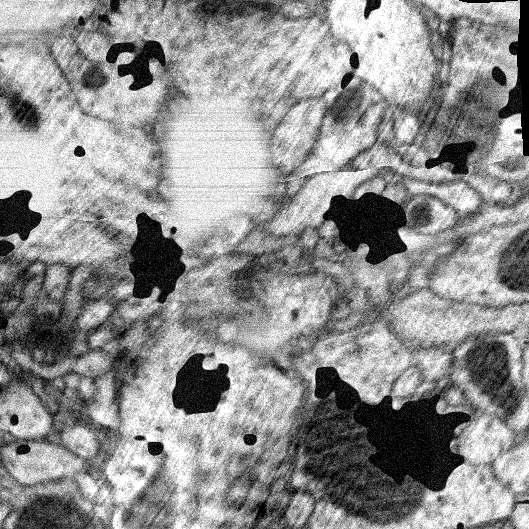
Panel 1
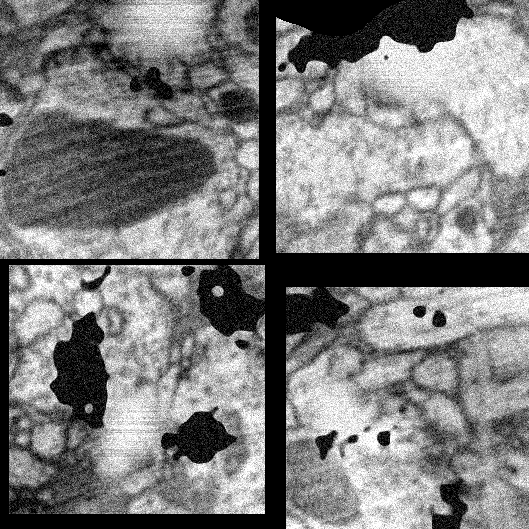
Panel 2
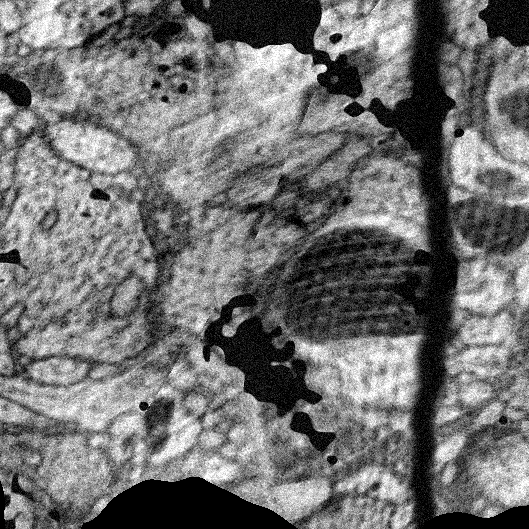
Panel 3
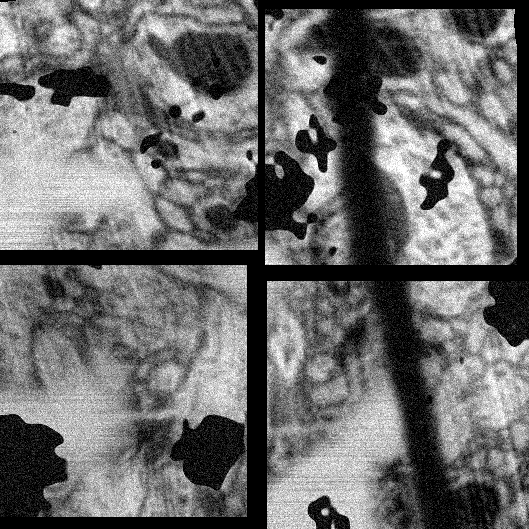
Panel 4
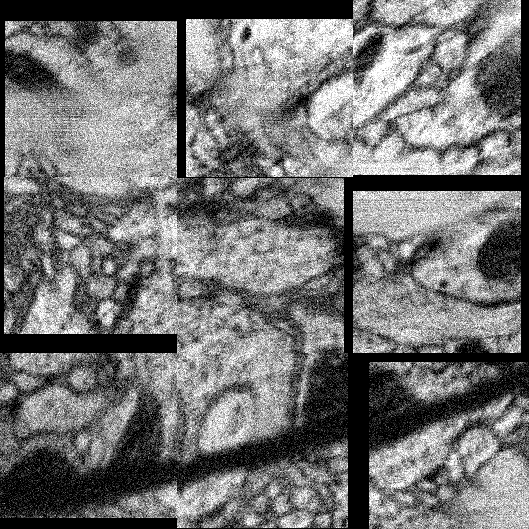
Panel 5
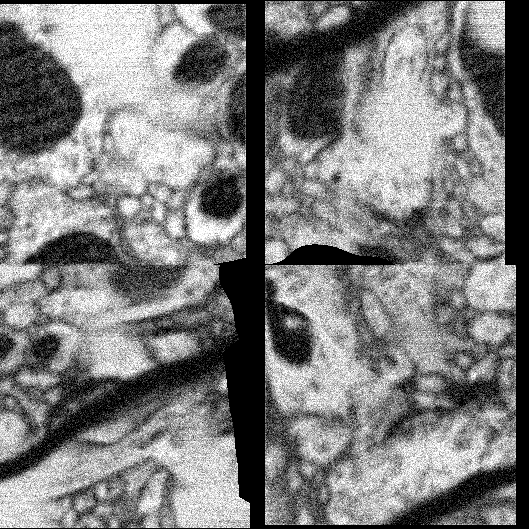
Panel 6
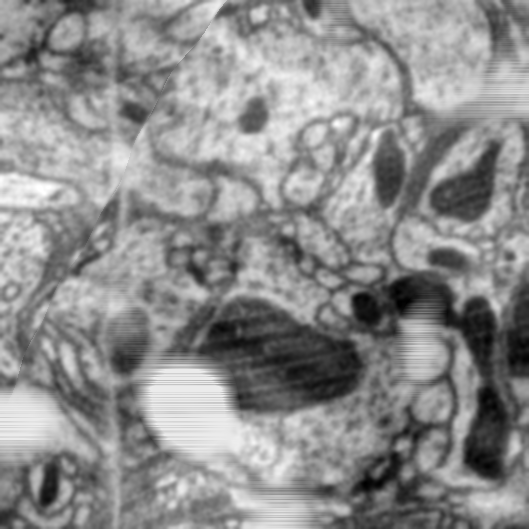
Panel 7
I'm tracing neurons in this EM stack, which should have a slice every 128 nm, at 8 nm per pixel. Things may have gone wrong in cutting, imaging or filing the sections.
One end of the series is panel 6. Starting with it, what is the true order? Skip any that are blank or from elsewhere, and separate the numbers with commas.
6, 5, 1, 4, 2, 7, 3

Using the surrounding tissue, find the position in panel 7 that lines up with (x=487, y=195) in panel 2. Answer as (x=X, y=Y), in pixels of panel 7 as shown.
(x=410, y=112)

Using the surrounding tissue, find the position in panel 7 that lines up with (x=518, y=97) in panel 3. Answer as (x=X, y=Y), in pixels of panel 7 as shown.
(x=465, y=184)

